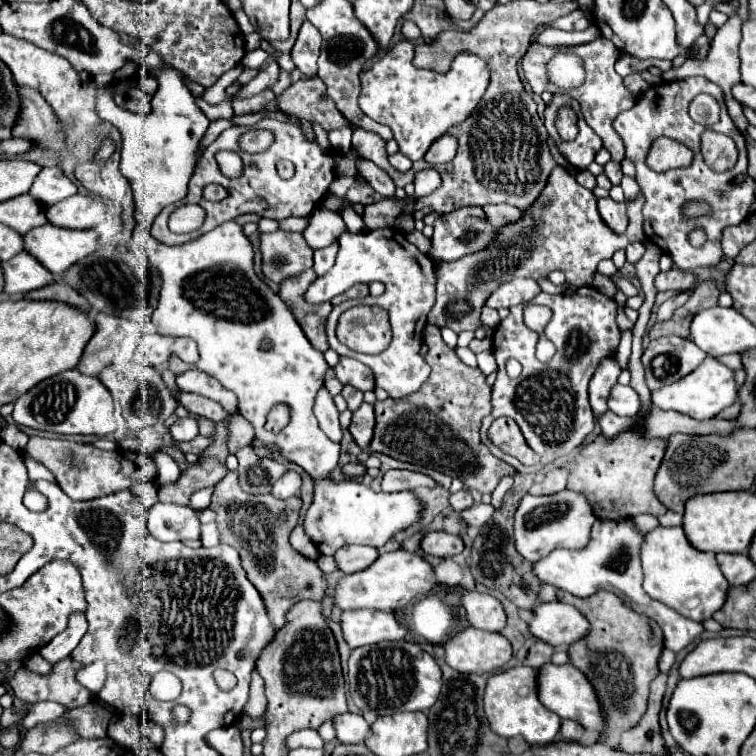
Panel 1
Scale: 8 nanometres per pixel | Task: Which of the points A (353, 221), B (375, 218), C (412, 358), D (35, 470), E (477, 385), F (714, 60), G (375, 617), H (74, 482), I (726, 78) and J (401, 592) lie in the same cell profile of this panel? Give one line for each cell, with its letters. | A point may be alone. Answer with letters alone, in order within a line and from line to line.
A
B
C
D
E
F I
G
H
J

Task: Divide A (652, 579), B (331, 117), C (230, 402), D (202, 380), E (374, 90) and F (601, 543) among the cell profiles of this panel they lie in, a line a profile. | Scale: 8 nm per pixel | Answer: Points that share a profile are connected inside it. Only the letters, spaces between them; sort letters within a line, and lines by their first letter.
A
B
C D
E
F

